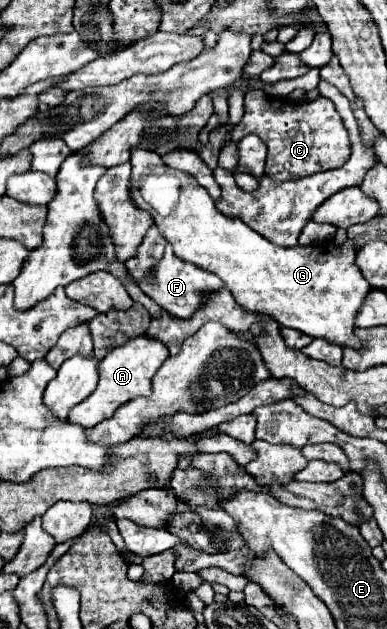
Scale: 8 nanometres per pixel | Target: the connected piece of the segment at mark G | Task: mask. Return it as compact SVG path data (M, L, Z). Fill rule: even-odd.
M134 148L130 156L132 164L132 200L148 210L158 226L160 234L174 246L174 254L184 260L192 262L208 272L214 272L218 278L224 280L226 288L232 292L236 302L246 308L248 312L260 312L272 316L280 326L300 330L312 338L324 338L340 346L350 346L360 350L360 340L354 334L356 328L356 312L364 304L366 296L370 294L370 284L362 276L360 268L354 264L356 246L354 240L346 240L340 246L334 244L310 244L310 246L292 246L282 248L254 232L238 218L224 216L216 206L212 196L206 188L196 184L194 176L186 172L168 168L156 152L148 152L144 148Z

